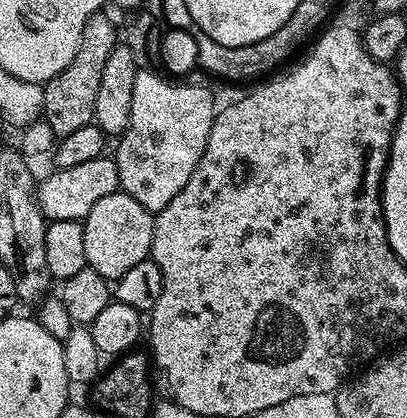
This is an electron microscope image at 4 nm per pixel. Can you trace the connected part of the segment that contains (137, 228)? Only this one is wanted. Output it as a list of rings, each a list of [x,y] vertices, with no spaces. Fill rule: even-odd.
[[[121,190],[100,198],[87,214],[82,225],[84,230],[84,258],[88,267],[96,270],[104,279],[119,280],[136,262],[144,262],[150,256],[154,216],[136,198]]]

